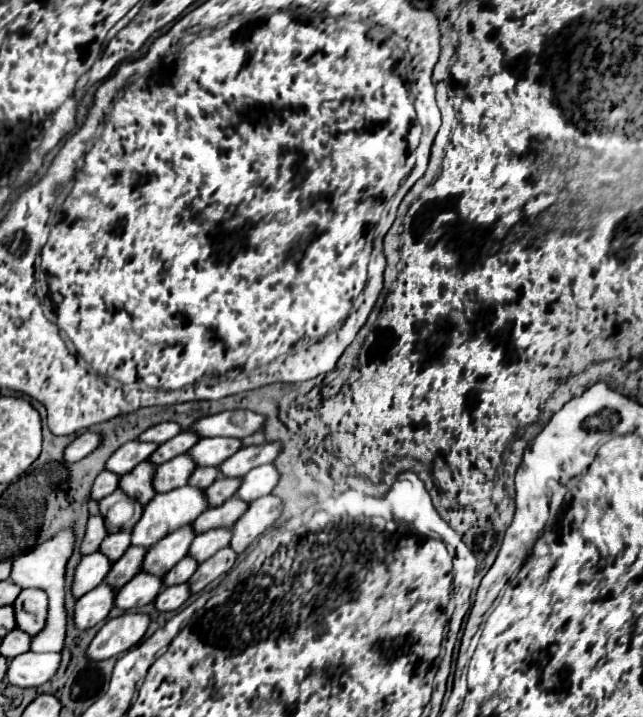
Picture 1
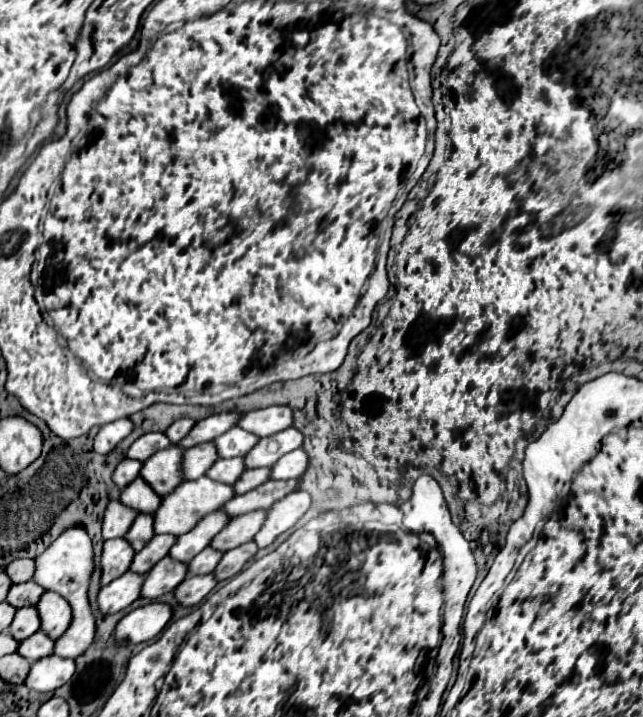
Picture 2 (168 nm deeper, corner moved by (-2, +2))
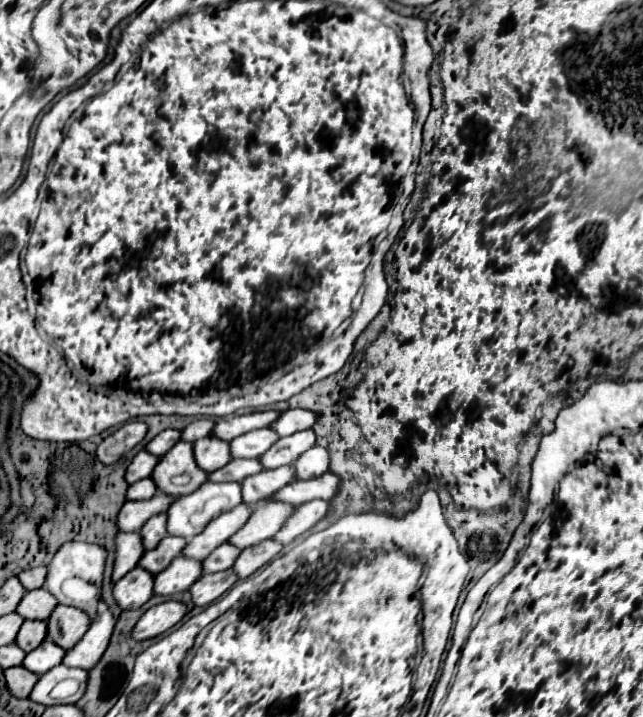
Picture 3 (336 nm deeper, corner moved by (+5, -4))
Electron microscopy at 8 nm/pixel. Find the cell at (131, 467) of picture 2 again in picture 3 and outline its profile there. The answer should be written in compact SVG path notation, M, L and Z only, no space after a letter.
M149 451L137 453L137 455L133 457L129 469L127 469L127 475L125 475L127 483L131 485L131 483L135 483L135 481L139 481L139 479L151 477L151 473L153 473L153 469L155 469L157 463L159 463L159 457L157 457L157 455L151 455Z

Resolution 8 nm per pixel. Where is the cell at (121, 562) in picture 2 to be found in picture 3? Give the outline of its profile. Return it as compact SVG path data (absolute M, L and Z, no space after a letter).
M119 533L117 535L117 557L113 567L113 583L117 583L123 575L139 565L145 547L139 533Z

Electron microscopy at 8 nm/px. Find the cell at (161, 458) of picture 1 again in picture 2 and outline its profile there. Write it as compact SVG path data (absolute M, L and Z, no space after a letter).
M220 413L220 415L210 415L202 421L198 421L192 431L178 443L180 449L190 449L194 445L214 441L214 437L222 435L224 431L232 429L236 421L240 419L240 413Z

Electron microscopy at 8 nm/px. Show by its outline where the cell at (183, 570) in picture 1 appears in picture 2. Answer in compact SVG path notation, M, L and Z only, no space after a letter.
M204 549L200 551L190 563L188 563L188 573L186 577L192 577L192 575L206 575L206 573L212 573L214 567L218 565L222 553L218 553L216 549Z

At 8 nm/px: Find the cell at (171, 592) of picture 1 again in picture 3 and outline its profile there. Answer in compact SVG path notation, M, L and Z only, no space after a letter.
M227 569L223 573L205 573L199 583L191 587L193 603L195 605L209 605L215 599L219 599L225 591L229 591L239 581L237 573L233 569Z

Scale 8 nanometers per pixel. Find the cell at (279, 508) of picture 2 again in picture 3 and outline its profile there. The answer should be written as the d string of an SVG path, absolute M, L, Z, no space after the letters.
M311 501L311 503L299 505L295 509L295 515L291 515L291 519L287 521L287 527L283 527L283 531L279 531L275 539L279 539L279 543L283 545L289 545L299 535L313 529L327 515L329 509L331 509L329 501Z

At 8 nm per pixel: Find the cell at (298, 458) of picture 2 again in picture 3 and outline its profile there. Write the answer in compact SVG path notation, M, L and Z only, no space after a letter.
M315 445L311 451L305 451L295 463L293 467L299 471L299 479L315 479L323 473L329 471L329 449Z

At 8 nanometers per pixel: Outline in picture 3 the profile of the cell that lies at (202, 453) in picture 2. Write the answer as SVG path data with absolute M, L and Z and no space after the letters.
M205 437L193 443L195 447L195 459L199 463L199 467L207 473L217 471L219 467L227 465L233 457L231 457L231 449L229 443L217 437Z

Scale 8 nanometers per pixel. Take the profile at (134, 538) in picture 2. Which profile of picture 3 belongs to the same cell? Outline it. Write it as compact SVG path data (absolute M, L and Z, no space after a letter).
M167 513L151 517L141 529L145 549L155 549L165 535L167 535Z

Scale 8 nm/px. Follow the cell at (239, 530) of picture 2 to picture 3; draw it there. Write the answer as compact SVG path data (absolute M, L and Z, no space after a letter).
M279 501L261 503L259 507L255 507L255 515L251 515L247 525L241 531L237 531L229 539L229 543L235 543L235 547L239 549L247 549L255 543L261 543L263 539L269 539L285 525L285 521L293 515L293 511L295 507L289 503Z

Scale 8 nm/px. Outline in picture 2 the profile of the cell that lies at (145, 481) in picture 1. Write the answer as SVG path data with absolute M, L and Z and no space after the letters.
M166 447L154 453L148 461L142 463L140 477L160 495L164 497L176 485L182 483L180 479L180 463L182 463L182 449Z

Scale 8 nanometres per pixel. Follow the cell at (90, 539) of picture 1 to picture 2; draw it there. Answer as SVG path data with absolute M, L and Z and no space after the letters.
M110 501L106 511L104 511L104 519L102 519L102 539L116 539L122 537L126 533L126 529L132 525L136 513L132 509L122 507L122 503L118 501Z

